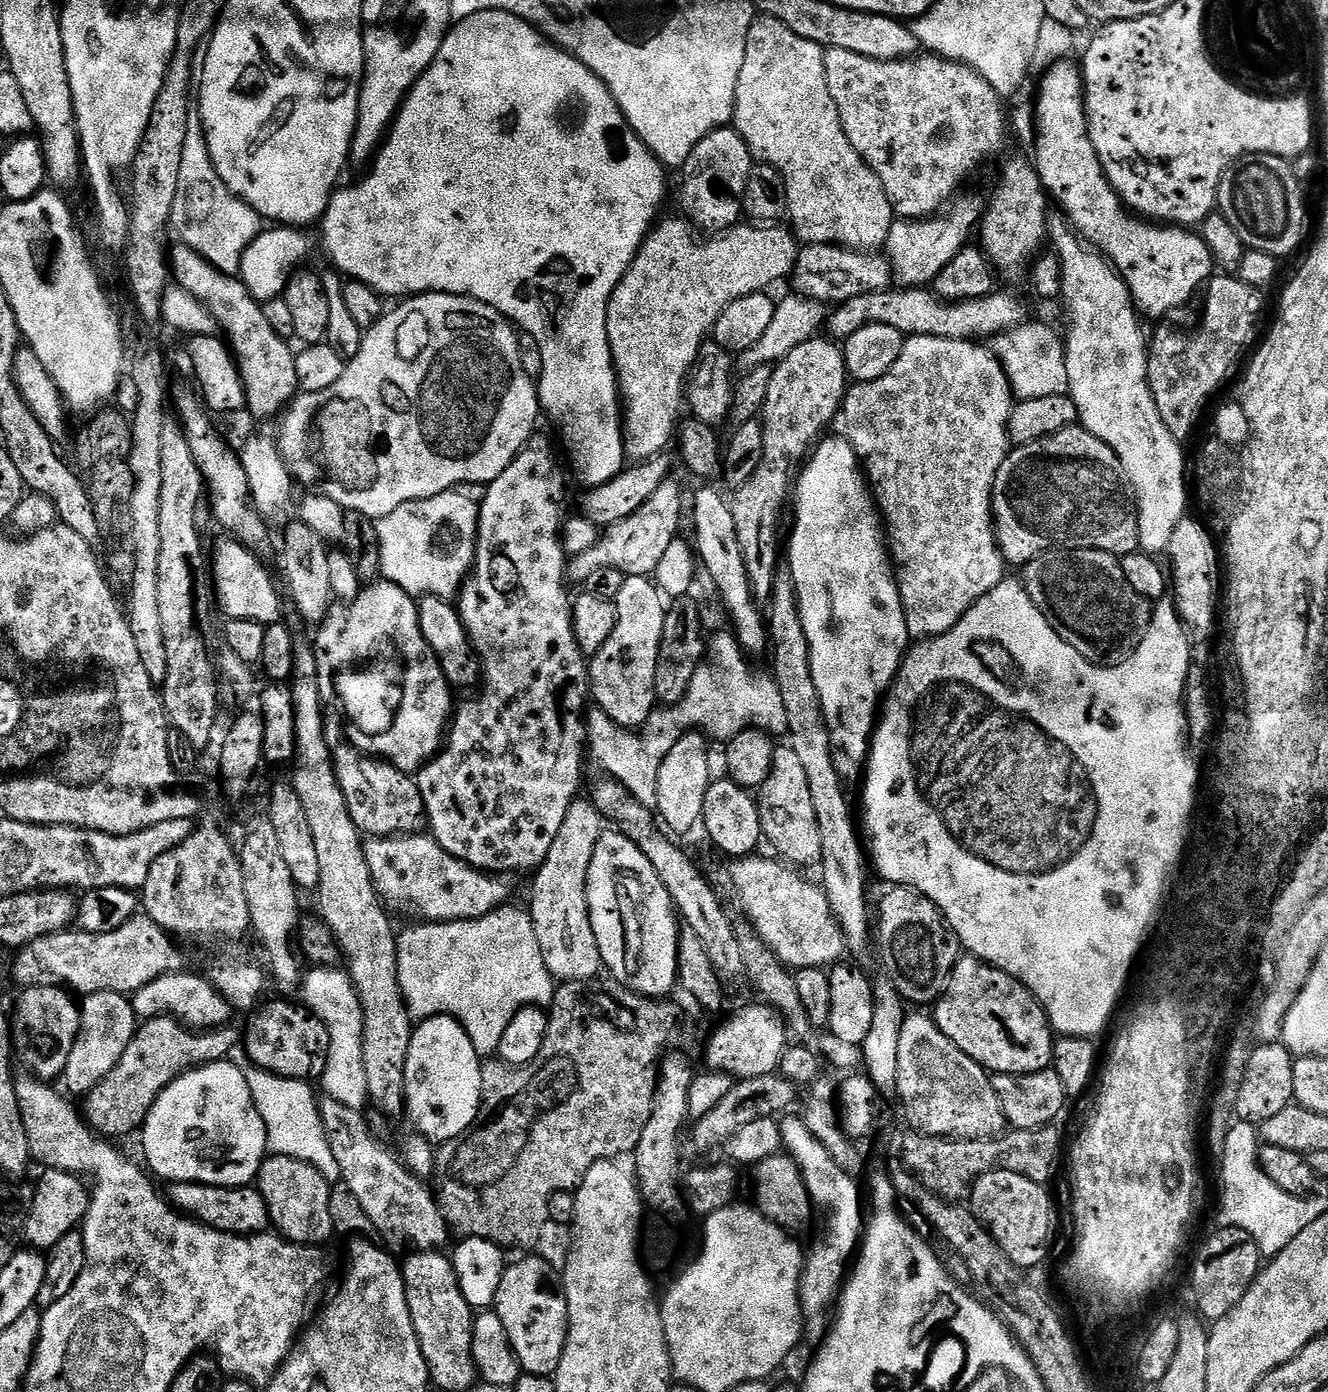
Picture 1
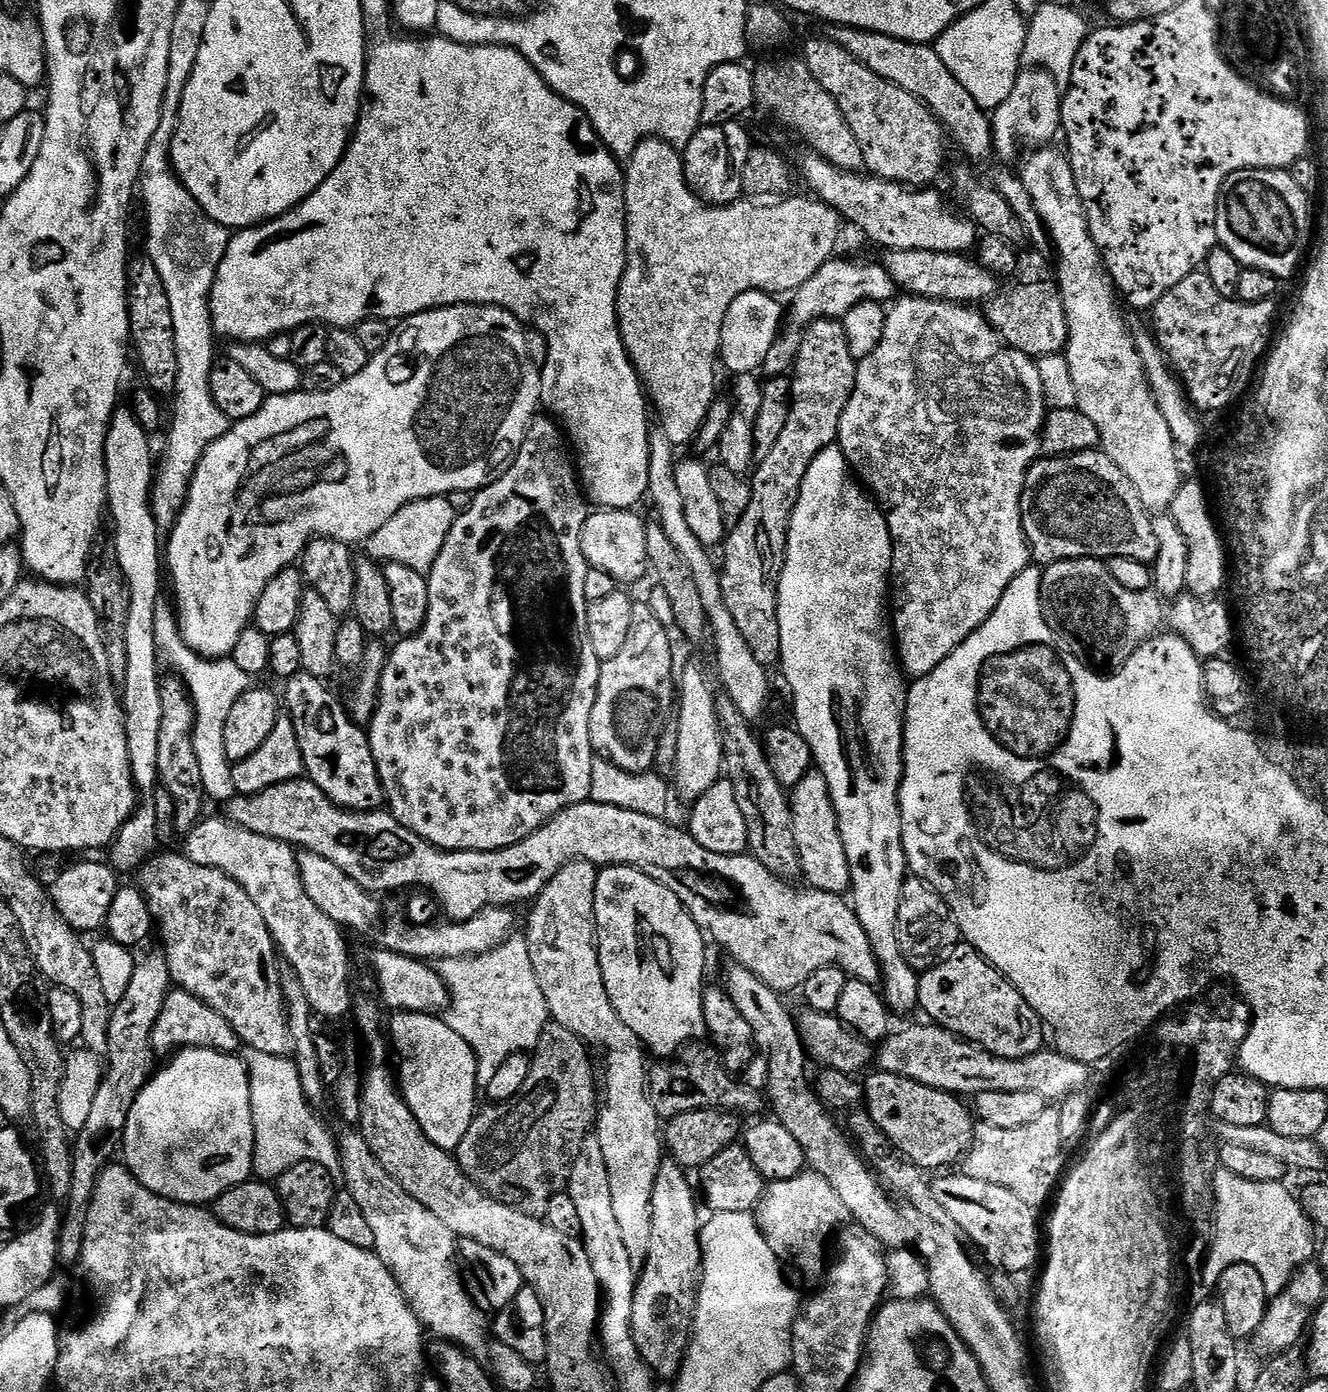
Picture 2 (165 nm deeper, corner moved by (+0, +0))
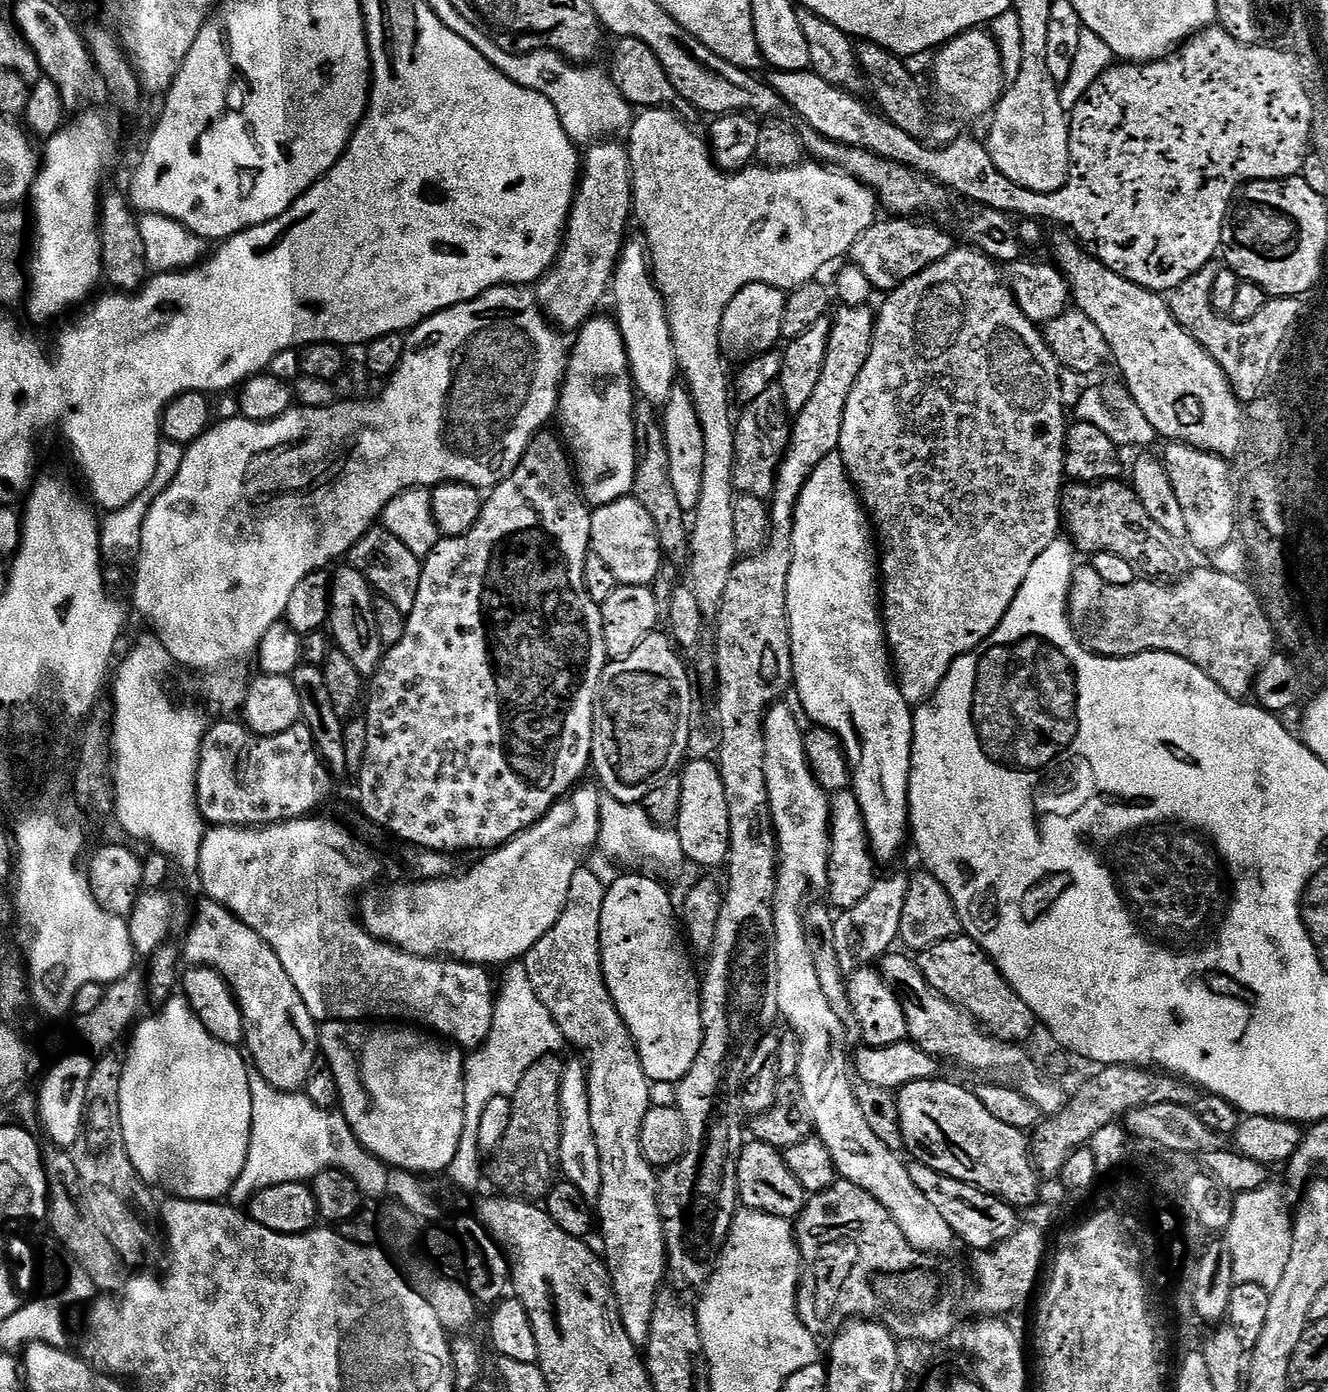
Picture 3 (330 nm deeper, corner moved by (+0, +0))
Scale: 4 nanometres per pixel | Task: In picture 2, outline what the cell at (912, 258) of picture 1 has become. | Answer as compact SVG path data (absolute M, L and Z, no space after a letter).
M1027 68L1021 71L1014 84L1014 90L1002 106L991 113L992 141L994 152L1004 160L1012 160L1019 154L1020 148L1035 150L1053 143L1052 140L1062 132L1062 106L1065 93L1055 80L1054 74L1044 68Z

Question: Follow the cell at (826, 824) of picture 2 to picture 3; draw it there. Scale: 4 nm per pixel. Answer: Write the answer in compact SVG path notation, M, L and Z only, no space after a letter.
M851 790L831 793L832 818L830 821L830 851L828 854L828 887L826 895L832 899L831 907L836 910L858 905L872 884L878 879L877 861L868 846L868 831L862 818L862 806Z

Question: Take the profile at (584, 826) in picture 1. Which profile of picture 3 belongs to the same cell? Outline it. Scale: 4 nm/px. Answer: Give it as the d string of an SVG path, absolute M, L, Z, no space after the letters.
M581 866L574 874L574 878L570 878L570 894L566 898L566 906L562 910L562 916L558 918L558 922L554 922L554 926L551 930L543 936L531 950L529 950L526 959L523 961L523 966L530 974L530 982L534 982L534 990L538 994L538 998L542 998L546 1010L550 1010L550 1014L555 1018L556 1025L560 1028L560 1032L564 1036L565 1041L567 1041L569 1045L572 1043L574 1047L581 1048L581 1050L584 1051L584 1053L582 1053L582 1059L588 1070L588 1089L590 1090L590 1126L594 1126L594 1138L598 1142L598 1154L602 1158L602 1190L598 1197L598 1232L601 1232L601 1234L604 1235L605 1253L603 1252L603 1255L606 1257L606 1267L612 1280L612 1291L615 1294L616 1304L619 1306L619 1316L622 1318L623 1325L626 1326L626 1332L629 1335L630 1340L634 1342L637 1347L642 1348L645 1347L645 1344L649 1340L654 1304L658 1297L658 1293L663 1287L667 1273L664 1219L660 1216L658 1172L657 1169L653 1168L651 1162L646 1159L642 1146L640 1145L640 1136L644 1132L644 1119L646 1118L649 1108L653 1107L654 1104L654 1099L652 1100L652 1091L654 1091L654 1088L642 1070L640 1051L638 1051L636 1044L632 1041L630 1030L626 1026L622 1014L617 1010L614 998L610 994L610 990L604 981L604 963L600 960L600 923L602 922L602 902L604 901L605 891L605 881L600 881L599 874L591 872L591 870L588 869L588 866Z

